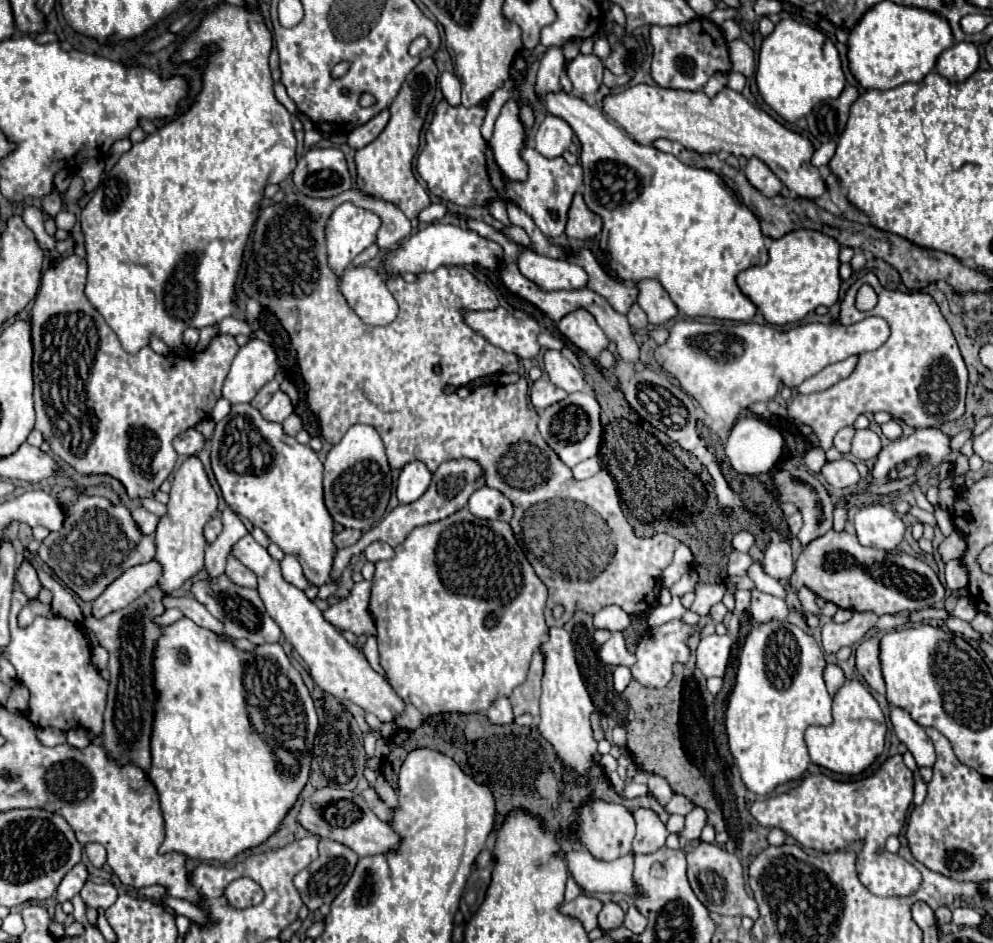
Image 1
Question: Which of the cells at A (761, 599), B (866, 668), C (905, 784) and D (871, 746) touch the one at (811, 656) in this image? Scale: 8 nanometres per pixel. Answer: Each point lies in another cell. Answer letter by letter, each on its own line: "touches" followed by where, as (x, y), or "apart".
A: touches (777, 619)
B: apart
C: touches (766, 795)
D: touches (817, 725)

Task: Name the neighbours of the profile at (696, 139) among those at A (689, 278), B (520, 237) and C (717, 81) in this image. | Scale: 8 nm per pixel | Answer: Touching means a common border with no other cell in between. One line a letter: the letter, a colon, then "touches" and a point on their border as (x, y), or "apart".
A: touches (623, 129)
B: apart
C: touches (715, 94)

